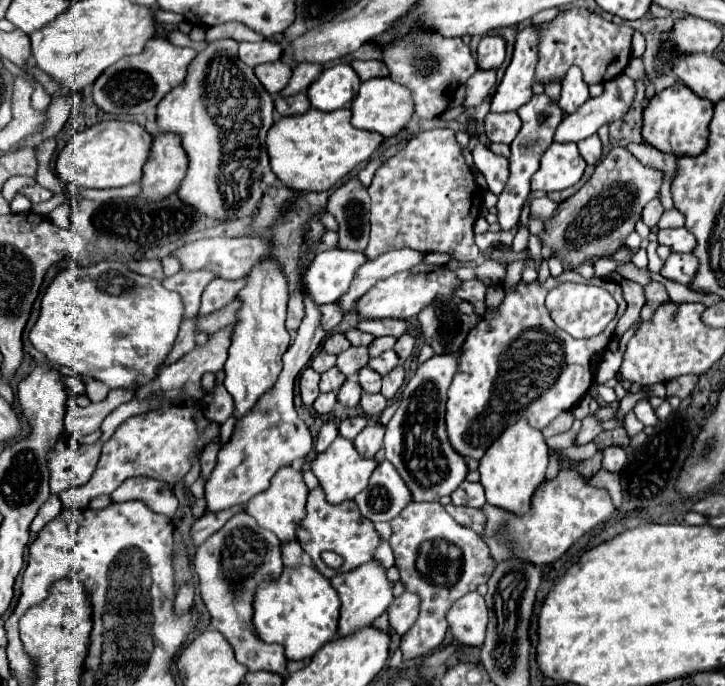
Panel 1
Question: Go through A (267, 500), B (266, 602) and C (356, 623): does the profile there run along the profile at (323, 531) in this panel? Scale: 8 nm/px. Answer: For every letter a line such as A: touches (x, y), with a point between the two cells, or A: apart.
A: touches (304, 514)
B: touches (320, 572)
C: touches (352, 570)

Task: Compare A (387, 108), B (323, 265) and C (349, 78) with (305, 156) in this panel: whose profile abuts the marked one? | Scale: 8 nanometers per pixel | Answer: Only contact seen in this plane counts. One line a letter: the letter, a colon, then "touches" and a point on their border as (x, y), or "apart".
A: touches (364, 129)
B: apart
C: touches (329, 111)

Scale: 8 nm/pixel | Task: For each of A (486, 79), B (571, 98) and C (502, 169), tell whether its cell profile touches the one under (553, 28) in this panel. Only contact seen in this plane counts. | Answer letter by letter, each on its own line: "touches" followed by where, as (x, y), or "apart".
A: apart
B: touches (580, 71)
C: apart

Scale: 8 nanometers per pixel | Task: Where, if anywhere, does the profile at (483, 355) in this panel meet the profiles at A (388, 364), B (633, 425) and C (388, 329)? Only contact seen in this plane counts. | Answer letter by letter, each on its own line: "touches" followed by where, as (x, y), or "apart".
A: apart
B: apart
C: apart

